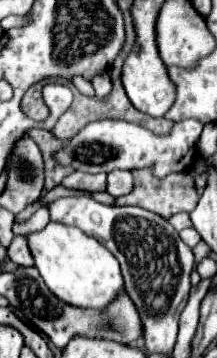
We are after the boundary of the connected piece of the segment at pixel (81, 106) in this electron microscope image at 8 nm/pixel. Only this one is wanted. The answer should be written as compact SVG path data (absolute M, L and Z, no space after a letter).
M120 51L118 57L114 59L112 67L110 67L110 73L112 73L112 93L110 93L108 97L104 97L104 99L86 97L86 95L82 95L82 93L78 93L78 91L74 89L74 103L70 105L70 109L58 119L58 123L56 123L54 129L50 131L56 139L70 141L72 137L76 137L76 133L78 133L80 129L84 129L84 125L88 125L88 123L92 123L92 121L100 121L100 119L122 119L122 121L138 123L138 125L142 125L142 127L146 127L146 129L150 129L150 131L154 131L154 133L158 133L158 135L168 133L168 131L172 129L172 125L174 125L172 121L168 121L168 119L164 119L164 117L160 117L160 119L152 119L152 117L148 117L148 115L136 111L134 105L128 101L128 97L126 97L126 93L124 93L124 87L122 87L122 81L120 81L122 61L124 61L124 55L122 55L122 51Z

